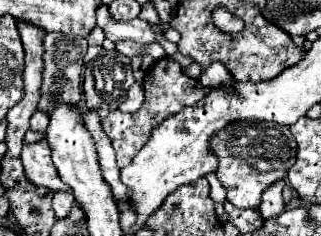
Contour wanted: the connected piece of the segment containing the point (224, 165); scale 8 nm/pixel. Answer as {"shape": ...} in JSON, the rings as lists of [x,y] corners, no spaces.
{"shape":[[[231,123],[211,139],[211,149],[219,157],[217,177],[227,189],[227,199],[235,207],[257,209],[261,195],[273,183],[287,177],[287,171],[295,165],[297,143],[289,127],[279,123]]]}

